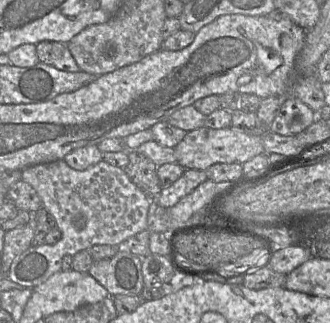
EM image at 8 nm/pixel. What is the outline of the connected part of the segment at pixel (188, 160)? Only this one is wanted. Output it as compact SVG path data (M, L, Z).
M233 126L221 129L201 127L187 132L186 136L174 147L177 163L185 169L206 171L216 163L240 163L265 153L262 136L250 135Z

